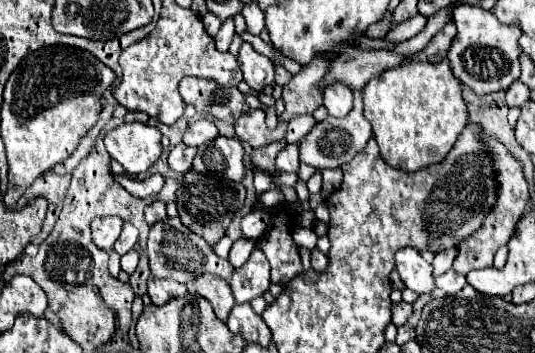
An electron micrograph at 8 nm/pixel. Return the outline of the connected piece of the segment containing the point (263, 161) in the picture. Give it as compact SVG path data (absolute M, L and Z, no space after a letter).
M276 141L276 143L270 143L270 145L266 145L266 147L254 149L252 155L250 155L250 165L252 165L252 169L256 169L256 171L266 171L266 173L276 171L274 159L276 159L276 153L278 153L280 149L284 149L284 143L286 143L286 141Z

